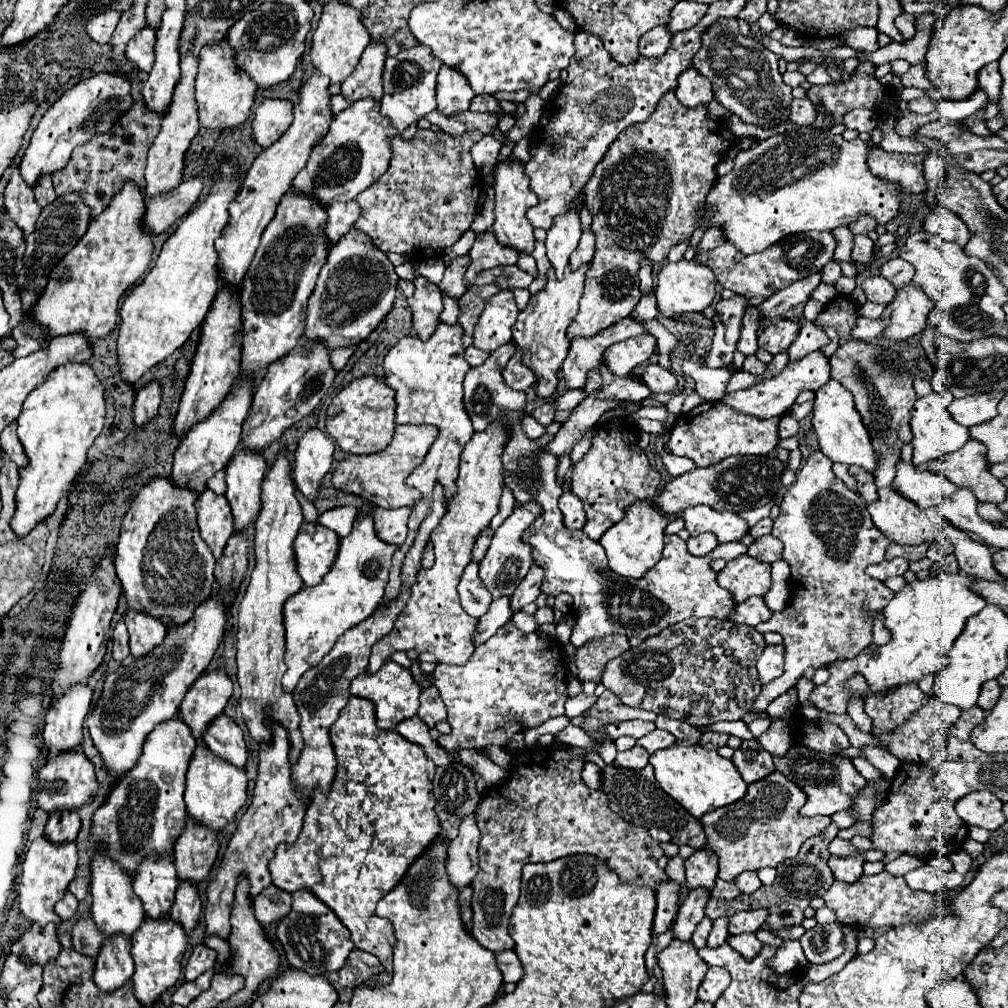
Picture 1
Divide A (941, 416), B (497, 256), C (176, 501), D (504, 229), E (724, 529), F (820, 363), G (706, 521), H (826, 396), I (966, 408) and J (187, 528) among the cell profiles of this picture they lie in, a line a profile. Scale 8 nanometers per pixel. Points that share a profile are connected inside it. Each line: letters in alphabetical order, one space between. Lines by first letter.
A
B
C J
D
E G
F
H
I

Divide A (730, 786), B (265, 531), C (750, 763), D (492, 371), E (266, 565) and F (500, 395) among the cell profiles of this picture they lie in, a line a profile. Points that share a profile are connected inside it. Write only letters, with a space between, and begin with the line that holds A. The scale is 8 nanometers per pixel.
A
B E
C
D F

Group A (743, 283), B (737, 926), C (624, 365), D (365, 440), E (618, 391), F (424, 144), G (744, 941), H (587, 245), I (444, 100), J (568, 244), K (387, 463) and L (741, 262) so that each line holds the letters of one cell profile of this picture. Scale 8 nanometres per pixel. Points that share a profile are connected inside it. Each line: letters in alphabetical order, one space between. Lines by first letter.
A L
B
C
D
E
F
G
H
I
J
K

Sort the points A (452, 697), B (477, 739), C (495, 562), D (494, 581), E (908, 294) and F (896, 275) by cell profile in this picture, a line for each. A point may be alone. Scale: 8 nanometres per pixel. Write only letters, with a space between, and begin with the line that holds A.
A B
C D
E
F

